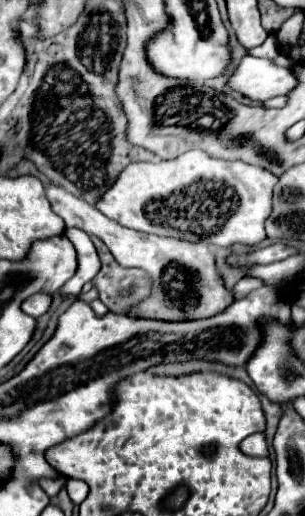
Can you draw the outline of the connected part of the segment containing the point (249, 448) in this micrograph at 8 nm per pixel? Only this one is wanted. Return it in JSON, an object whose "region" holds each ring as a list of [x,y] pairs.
{"region":[[[264,432],[247,437],[241,442],[240,448],[245,454],[250,456],[261,457],[261,454],[269,456],[269,448]]]}

